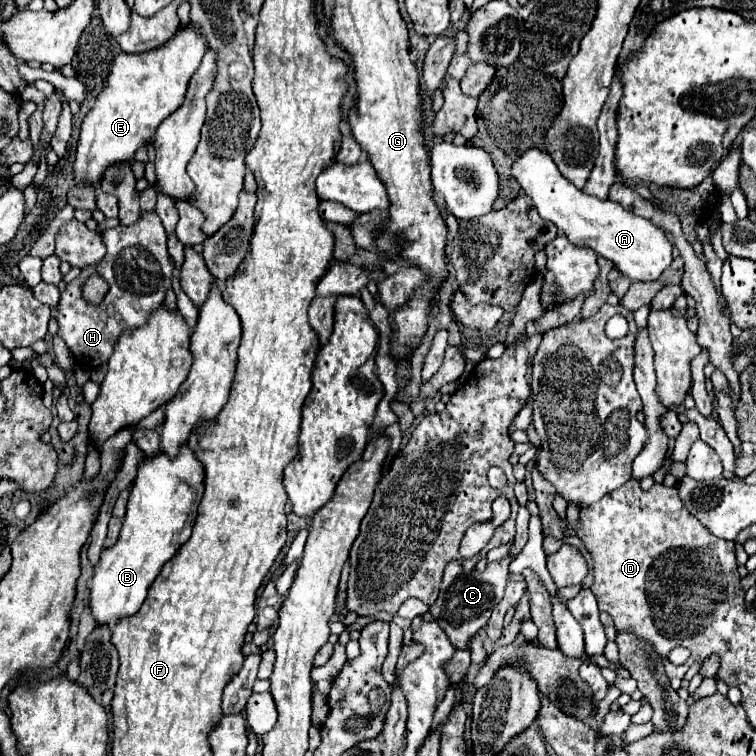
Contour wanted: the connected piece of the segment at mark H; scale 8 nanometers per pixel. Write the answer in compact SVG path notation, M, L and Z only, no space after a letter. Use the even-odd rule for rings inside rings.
M142 212L140 220L128 228L118 224L116 228L102 232L102 240L106 240L104 260L92 268L82 268L82 274L68 284L66 292L60 296L60 312L56 316L60 322L58 336L68 344L76 362L86 368L106 364L118 338L126 330L140 328L148 322L152 312L164 304L164 296L172 288L172 274L176 268L168 254L168 238L156 212ZM92 274L102 276L110 286L100 304L88 304L82 296L82 286Z

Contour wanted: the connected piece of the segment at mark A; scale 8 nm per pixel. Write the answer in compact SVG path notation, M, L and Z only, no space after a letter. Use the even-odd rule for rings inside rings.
M532 148L512 164L512 176L518 180L522 192L532 198L538 214L544 220L556 224L558 232L564 232L572 244L588 246L596 254L612 260L616 268L628 276L632 282L652 282L658 280L664 270L672 264L672 244L666 234L632 212L626 212L620 204L612 200L598 200L578 190L568 178L564 178L550 158L548 152Z

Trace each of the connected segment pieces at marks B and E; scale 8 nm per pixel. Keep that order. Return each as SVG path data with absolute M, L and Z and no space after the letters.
M188 446L184 448L184 452L180 452L180 456L176 456L176 460L168 460L164 454L158 454L158 456L146 458L144 464L140 464L138 476L132 482L128 512L124 516L124 524L122 524L118 542L100 554L100 562L94 568L94 578L90 586L90 610L98 626L114 626L124 616L136 614L140 610L146 598L148 586L160 574L162 564L166 564L166 560L172 558L176 550L192 534L192 526L198 514L196 510L198 510L198 504L204 492L202 482L204 482L204 470L200 468L200 464L196 464L196 458L192 456L192 452L188 452Z
M190 24L156 52L122 52L114 58L106 88L98 94L94 108L82 122L74 160L74 186L100 186L110 166L132 162L136 150L152 142L160 122L184 102L188 82L200 66L206 48L206 40Z

